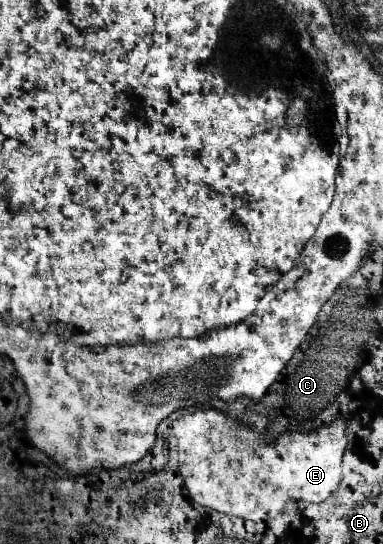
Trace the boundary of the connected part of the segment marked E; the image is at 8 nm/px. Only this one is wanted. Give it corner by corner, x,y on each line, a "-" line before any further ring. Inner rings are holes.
198,410
194,414
184,414
174,424
174,434
178,438
180,472
190,498
202,506
244,520
272,520
280,514
280,510
254,510
254,498
260,498
260,502
268,506
274,504
274,508
284,506
288,500
326,500
338,488
342,478
342,454
346,450
346,422
342,418
312,432
284,432
274,444
266,444
264,436
240,428
240,424
232,422
222,412

